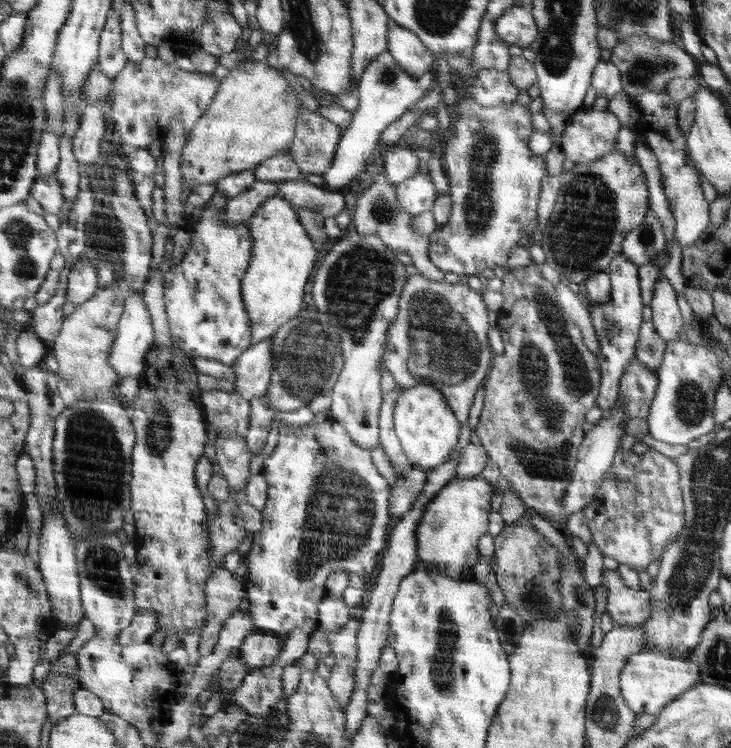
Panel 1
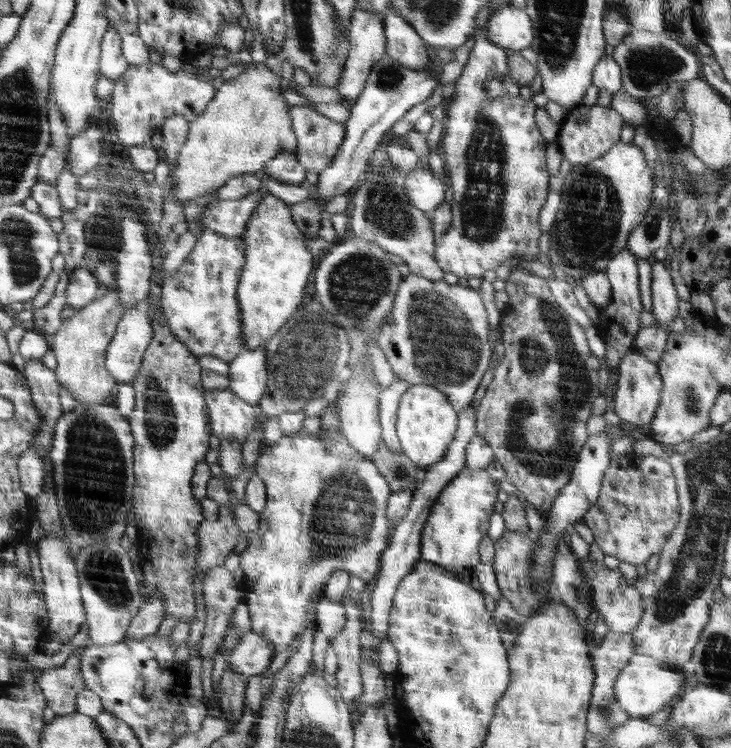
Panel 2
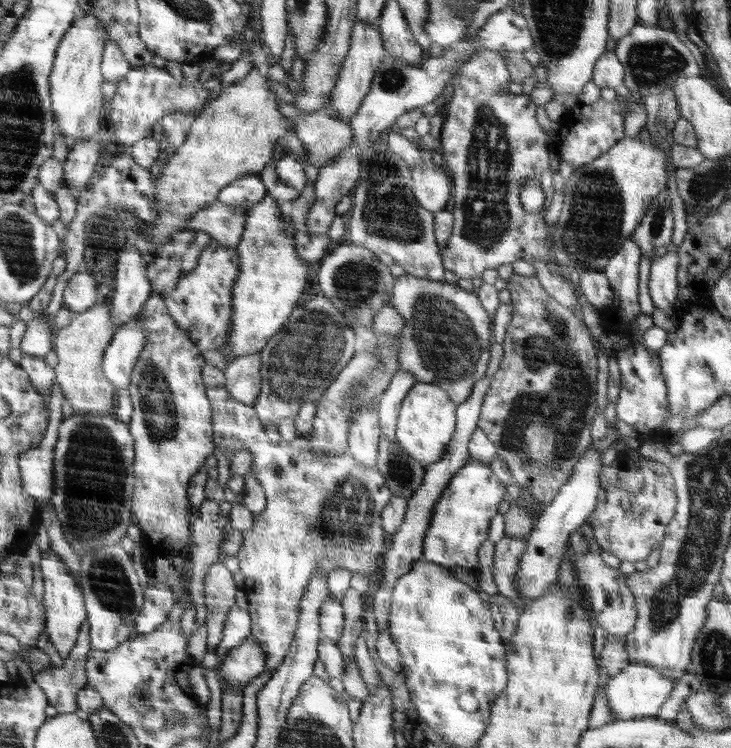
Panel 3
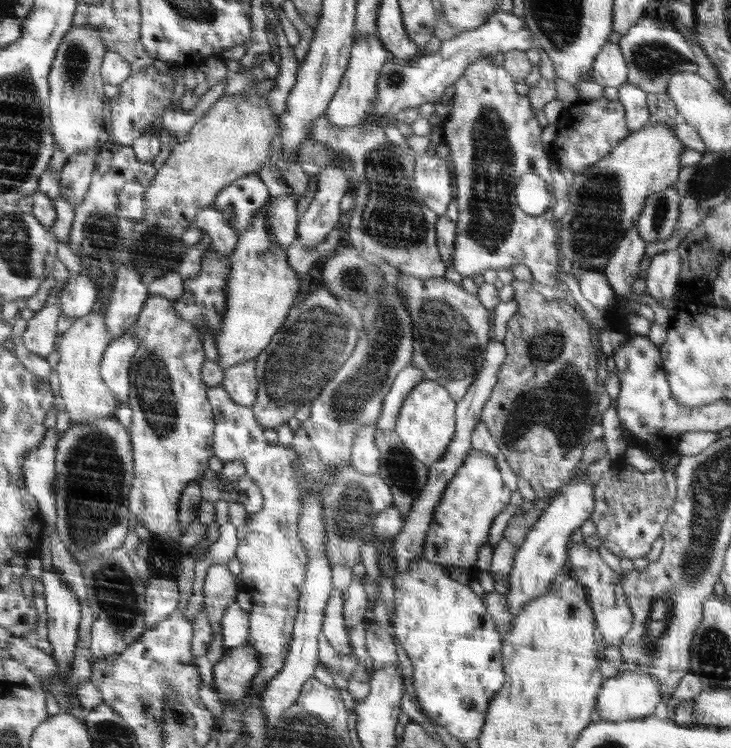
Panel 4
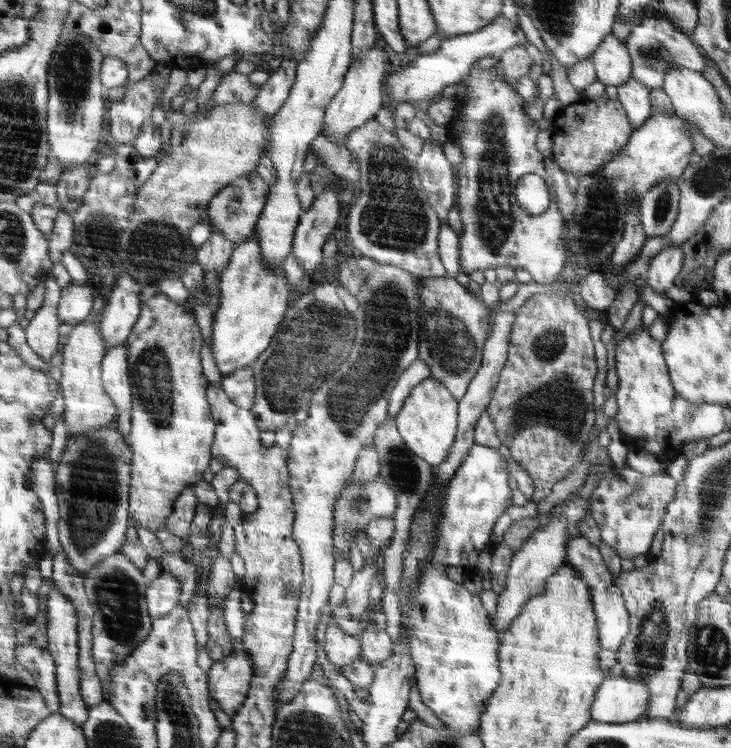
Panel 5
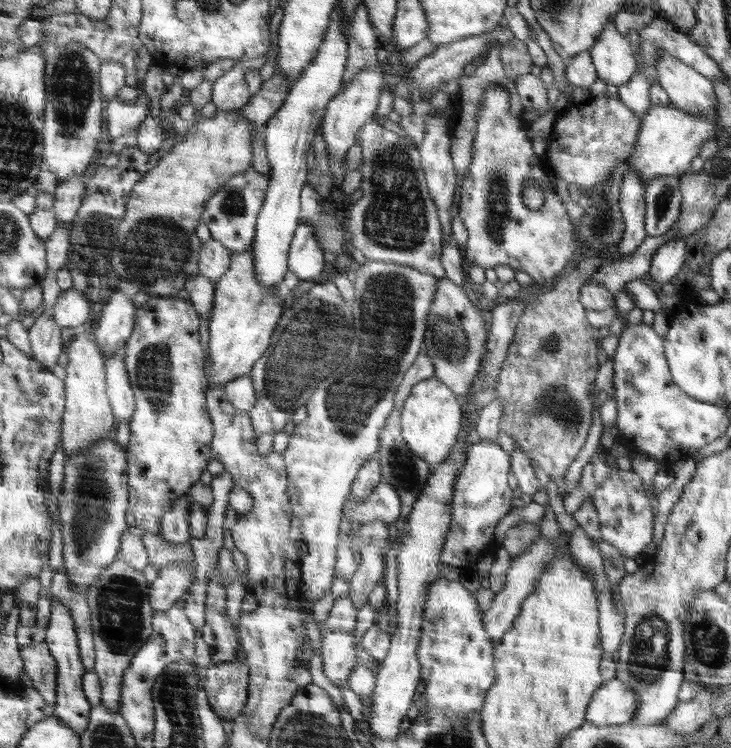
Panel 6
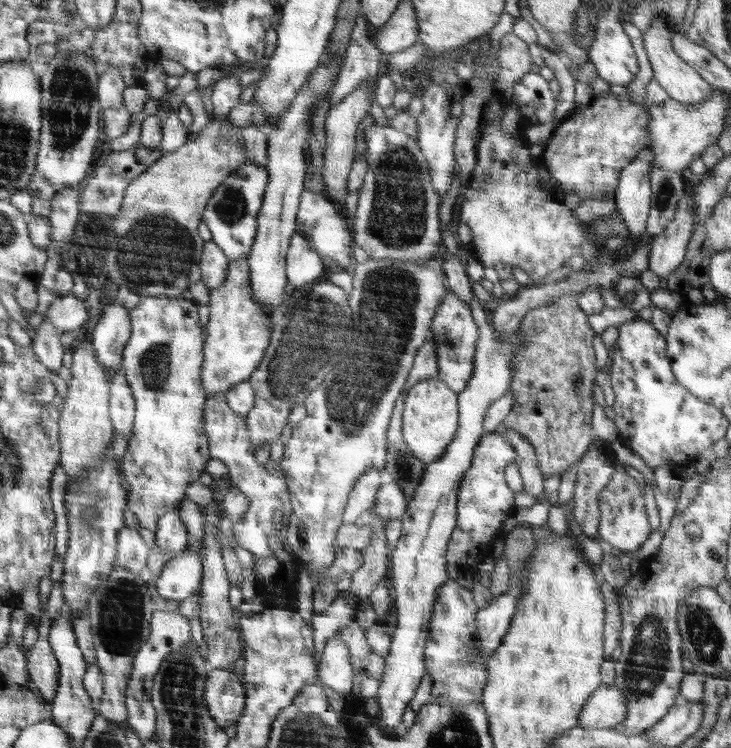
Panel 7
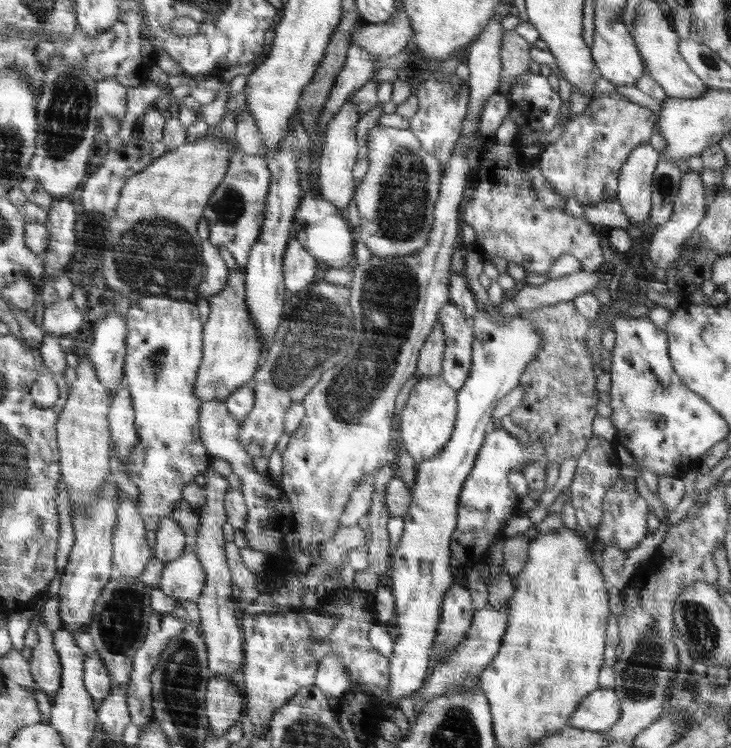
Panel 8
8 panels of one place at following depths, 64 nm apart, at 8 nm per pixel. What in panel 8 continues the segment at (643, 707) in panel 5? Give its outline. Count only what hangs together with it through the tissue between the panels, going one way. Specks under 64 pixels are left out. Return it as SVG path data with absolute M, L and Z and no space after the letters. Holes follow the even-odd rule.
M601 688L581 702L569 718L568 727L604 732L611 729L620 717L621 698L613 688Z

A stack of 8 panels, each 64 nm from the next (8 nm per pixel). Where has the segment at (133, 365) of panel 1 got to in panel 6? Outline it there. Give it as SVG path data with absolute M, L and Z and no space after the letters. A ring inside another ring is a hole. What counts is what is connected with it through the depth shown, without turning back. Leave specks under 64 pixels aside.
M123 349L106 361L106 383L115 419L120 423L130 422L135 410L135 398L124 365Z

